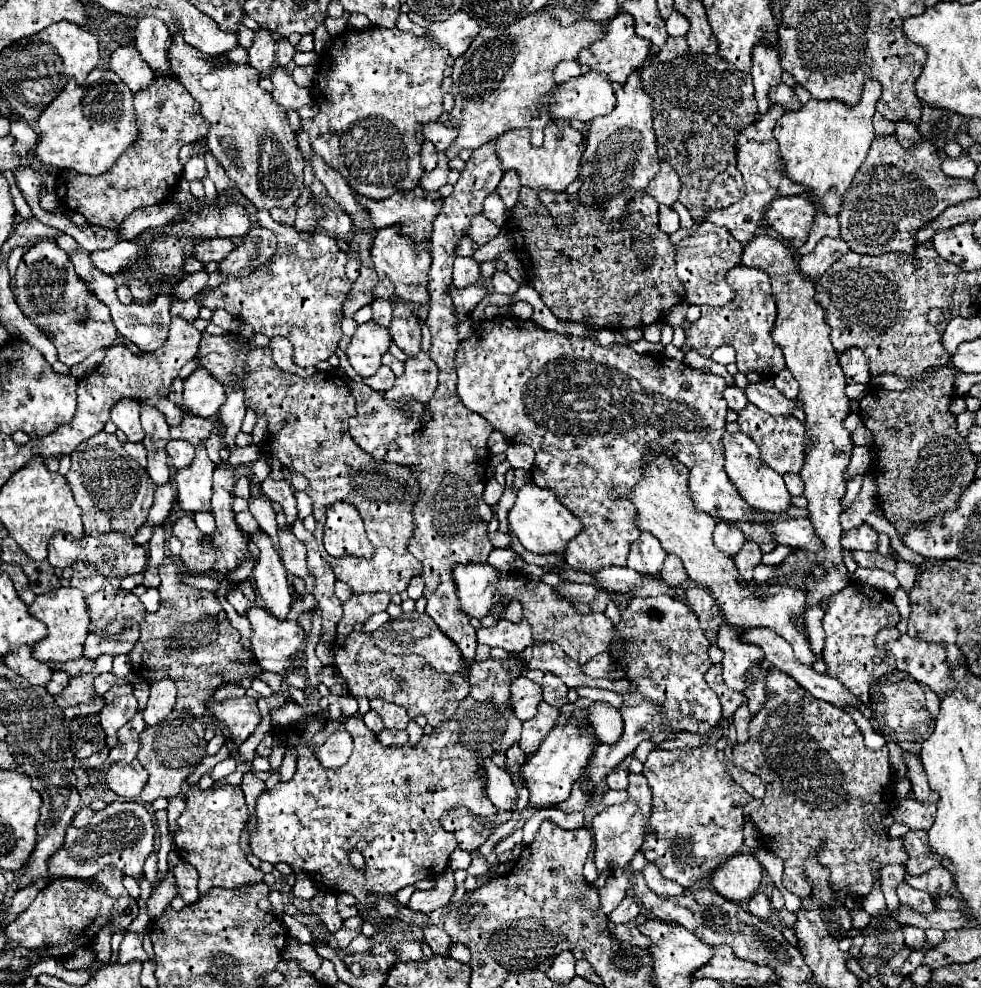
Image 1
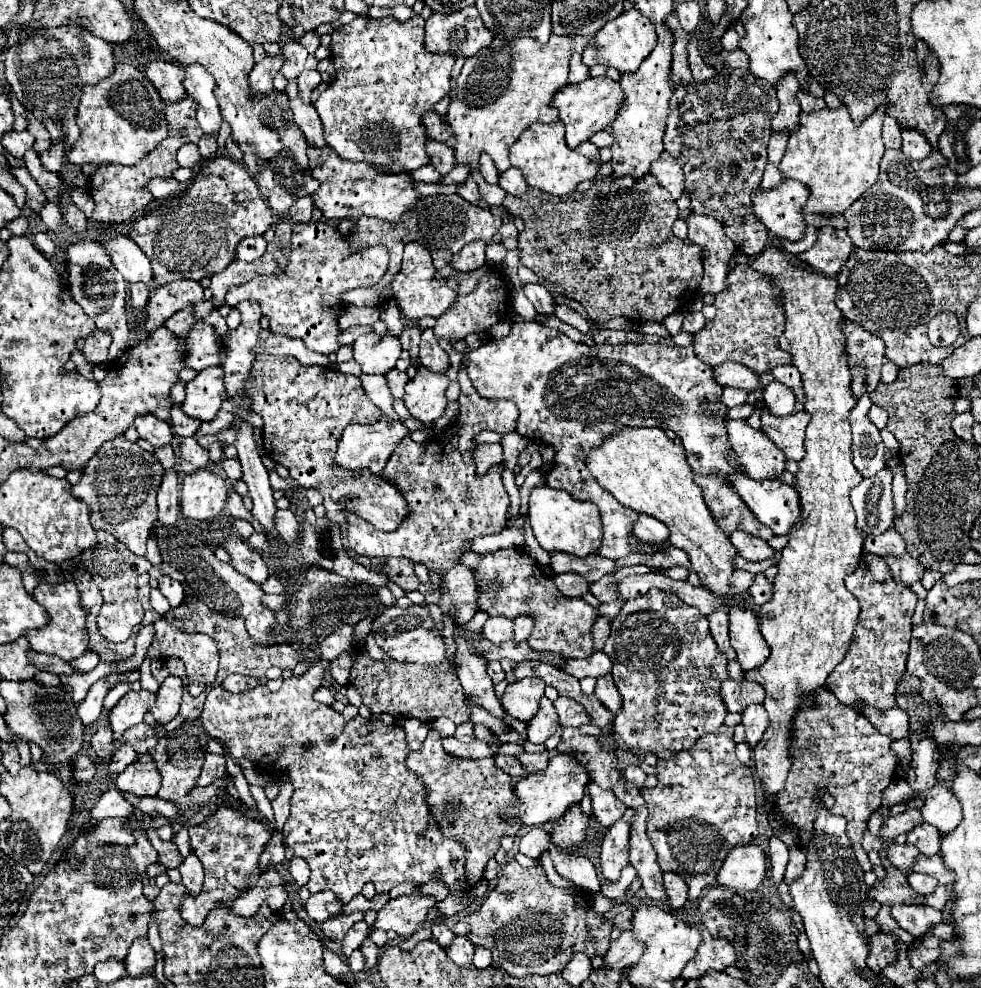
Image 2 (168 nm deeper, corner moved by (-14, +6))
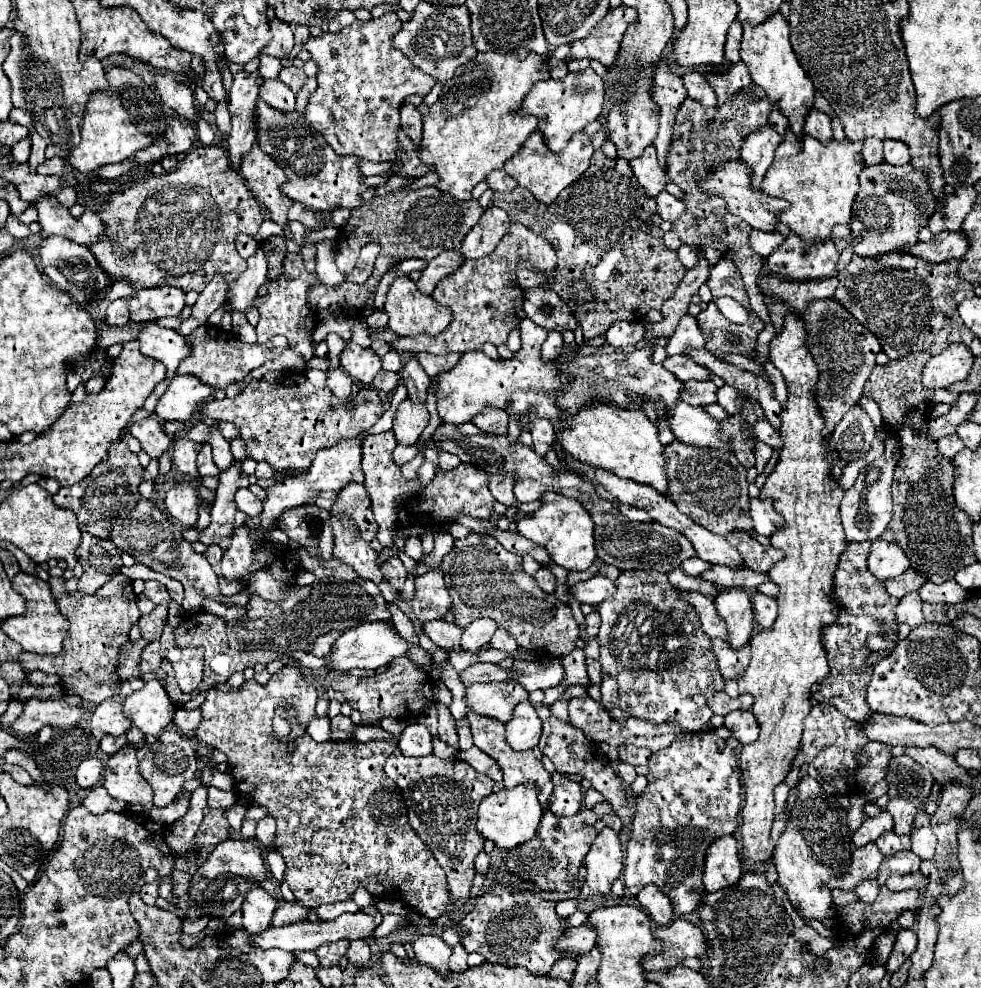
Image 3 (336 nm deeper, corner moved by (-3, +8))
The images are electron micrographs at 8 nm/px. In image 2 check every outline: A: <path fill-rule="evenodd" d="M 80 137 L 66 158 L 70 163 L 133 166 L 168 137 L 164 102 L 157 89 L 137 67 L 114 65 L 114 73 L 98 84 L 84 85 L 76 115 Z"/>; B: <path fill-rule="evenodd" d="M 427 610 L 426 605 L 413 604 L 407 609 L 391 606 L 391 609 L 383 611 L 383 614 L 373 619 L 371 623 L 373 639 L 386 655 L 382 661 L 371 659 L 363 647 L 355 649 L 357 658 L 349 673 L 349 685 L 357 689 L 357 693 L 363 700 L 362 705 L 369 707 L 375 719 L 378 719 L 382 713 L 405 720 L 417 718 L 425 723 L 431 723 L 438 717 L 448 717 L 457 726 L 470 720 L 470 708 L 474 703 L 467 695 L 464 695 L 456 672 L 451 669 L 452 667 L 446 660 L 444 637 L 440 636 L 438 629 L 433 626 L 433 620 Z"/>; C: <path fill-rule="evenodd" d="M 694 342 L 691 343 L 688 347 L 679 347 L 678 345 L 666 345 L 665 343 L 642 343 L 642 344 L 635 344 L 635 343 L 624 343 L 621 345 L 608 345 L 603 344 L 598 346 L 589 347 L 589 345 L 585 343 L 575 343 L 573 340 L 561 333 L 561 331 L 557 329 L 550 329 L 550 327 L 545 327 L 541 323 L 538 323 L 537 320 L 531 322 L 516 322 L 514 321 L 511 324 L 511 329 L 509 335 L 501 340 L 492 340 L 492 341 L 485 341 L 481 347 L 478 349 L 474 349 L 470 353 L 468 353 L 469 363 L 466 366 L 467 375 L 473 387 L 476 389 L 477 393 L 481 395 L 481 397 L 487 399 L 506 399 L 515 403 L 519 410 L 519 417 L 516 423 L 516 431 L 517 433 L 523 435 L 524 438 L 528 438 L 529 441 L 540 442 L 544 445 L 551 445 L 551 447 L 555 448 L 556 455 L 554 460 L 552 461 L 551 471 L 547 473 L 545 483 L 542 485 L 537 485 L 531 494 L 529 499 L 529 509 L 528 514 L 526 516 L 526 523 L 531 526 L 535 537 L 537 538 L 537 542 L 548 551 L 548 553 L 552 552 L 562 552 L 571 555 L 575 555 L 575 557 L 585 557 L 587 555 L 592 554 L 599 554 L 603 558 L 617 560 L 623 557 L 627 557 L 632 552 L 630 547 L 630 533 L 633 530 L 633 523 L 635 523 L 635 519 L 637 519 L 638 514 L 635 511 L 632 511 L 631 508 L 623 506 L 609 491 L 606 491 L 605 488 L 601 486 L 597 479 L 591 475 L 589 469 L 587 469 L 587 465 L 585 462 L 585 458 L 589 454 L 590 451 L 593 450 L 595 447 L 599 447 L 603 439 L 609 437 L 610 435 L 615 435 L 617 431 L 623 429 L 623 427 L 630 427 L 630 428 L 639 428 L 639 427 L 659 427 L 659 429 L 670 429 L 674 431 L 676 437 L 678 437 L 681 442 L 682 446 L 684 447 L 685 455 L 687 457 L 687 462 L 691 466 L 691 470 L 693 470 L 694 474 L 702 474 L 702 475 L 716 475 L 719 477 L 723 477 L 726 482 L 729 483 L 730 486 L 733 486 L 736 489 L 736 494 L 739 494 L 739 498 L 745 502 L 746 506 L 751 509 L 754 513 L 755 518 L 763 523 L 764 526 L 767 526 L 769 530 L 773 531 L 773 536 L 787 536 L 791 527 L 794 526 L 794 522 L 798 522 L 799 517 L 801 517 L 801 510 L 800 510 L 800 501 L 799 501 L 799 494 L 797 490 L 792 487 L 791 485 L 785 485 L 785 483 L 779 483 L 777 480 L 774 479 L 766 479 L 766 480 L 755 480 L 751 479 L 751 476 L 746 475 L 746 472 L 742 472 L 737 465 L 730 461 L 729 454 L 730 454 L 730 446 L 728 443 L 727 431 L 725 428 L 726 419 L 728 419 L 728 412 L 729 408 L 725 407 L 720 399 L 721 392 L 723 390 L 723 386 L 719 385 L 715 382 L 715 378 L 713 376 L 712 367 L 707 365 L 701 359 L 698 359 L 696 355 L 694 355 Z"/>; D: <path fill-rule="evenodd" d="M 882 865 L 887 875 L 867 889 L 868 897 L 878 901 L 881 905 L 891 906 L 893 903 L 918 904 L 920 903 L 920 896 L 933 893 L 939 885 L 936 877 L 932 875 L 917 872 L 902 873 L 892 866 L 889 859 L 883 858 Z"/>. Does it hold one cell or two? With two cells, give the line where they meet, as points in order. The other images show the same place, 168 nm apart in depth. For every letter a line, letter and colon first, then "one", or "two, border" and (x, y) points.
A: one
B: two, border (386, 658), (392, 658), (397, 662), (409, 661), (416, 663), (436, 663), (446, 660)
C: two, border (544, 483), (565, 490), (577, 500), (591, 502), (597, 508), (601, 523), (597, 553)
D: two, border (907, 874), (907, 884), (920, 895)

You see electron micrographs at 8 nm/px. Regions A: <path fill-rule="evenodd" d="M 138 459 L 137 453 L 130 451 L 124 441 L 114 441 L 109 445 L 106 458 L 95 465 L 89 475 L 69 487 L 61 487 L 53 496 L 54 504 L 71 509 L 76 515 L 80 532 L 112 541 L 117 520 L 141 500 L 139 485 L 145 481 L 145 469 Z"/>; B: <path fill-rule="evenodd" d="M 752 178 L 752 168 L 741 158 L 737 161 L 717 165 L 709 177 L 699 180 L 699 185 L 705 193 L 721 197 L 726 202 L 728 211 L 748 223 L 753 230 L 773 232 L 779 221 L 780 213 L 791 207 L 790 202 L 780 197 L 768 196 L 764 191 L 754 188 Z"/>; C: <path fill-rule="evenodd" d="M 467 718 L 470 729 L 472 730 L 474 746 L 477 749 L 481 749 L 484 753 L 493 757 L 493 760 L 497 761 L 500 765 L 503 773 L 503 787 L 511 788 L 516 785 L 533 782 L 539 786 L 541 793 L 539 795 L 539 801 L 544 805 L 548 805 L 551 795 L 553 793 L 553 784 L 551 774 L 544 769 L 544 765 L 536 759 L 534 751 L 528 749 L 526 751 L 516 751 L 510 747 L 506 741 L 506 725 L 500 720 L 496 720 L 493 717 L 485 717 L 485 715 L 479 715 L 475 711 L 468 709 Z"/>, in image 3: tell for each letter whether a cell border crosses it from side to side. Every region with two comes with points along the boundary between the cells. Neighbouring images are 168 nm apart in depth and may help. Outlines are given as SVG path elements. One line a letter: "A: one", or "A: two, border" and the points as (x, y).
A: one
B: one
C: one

